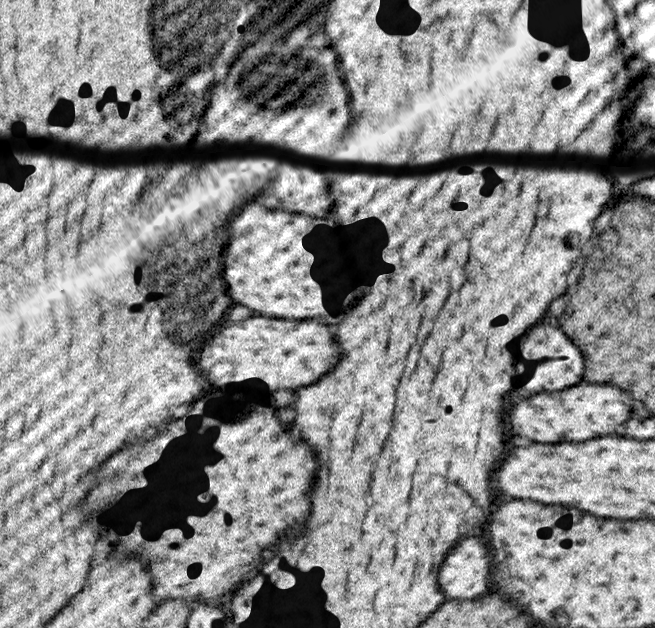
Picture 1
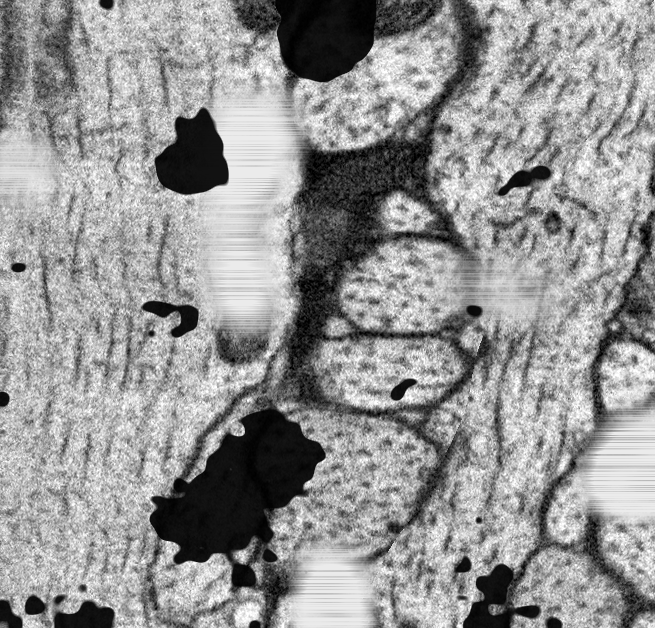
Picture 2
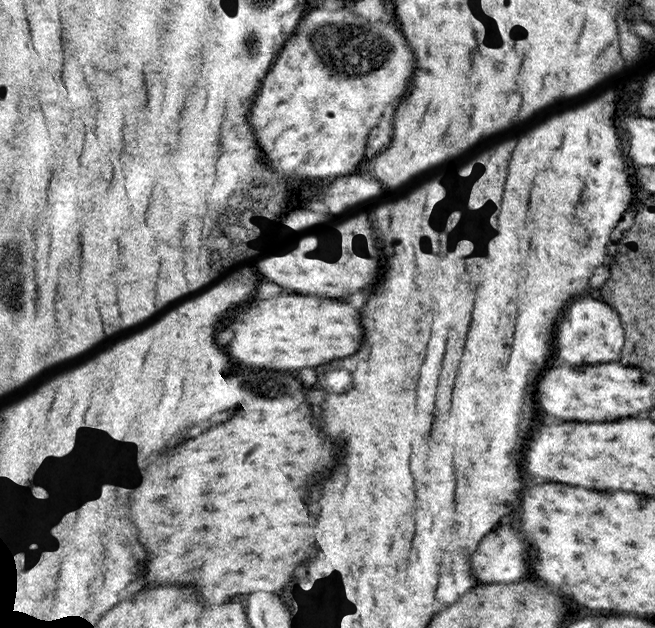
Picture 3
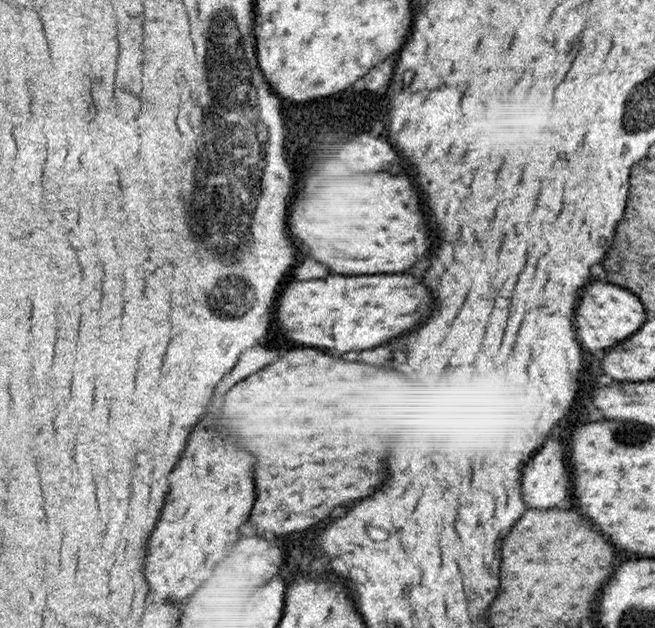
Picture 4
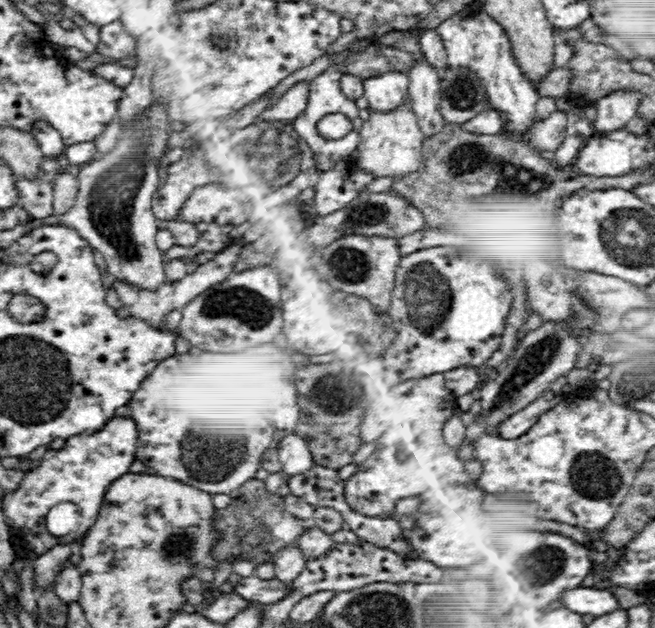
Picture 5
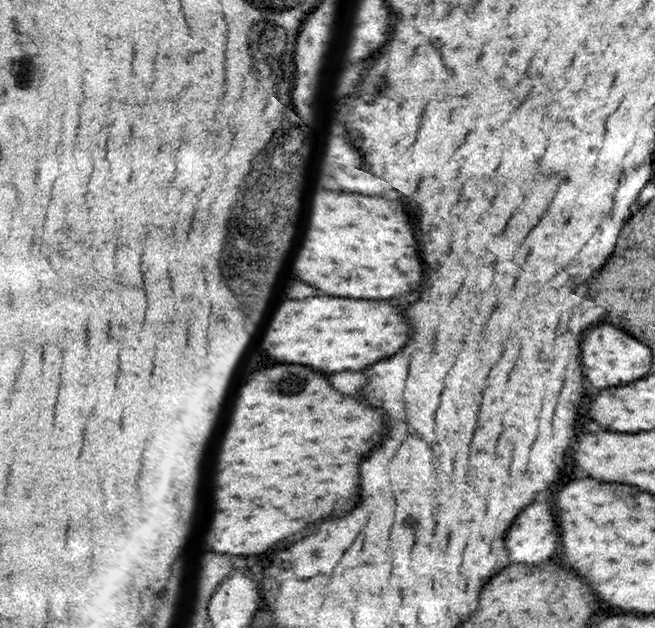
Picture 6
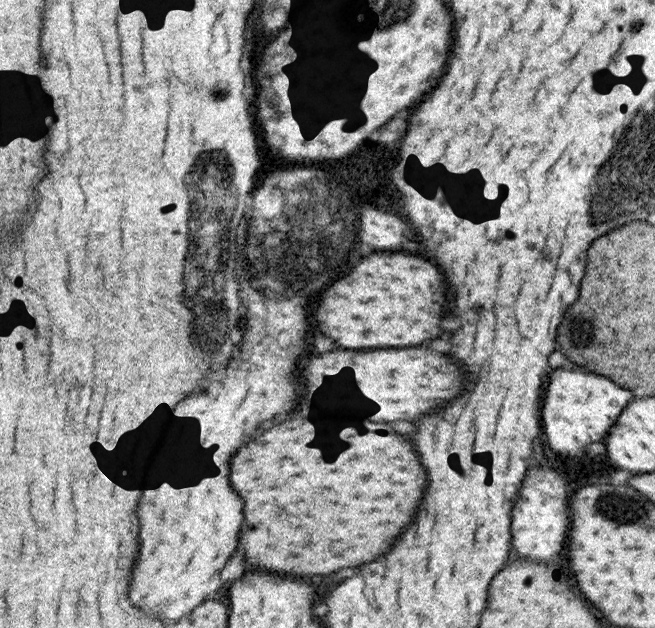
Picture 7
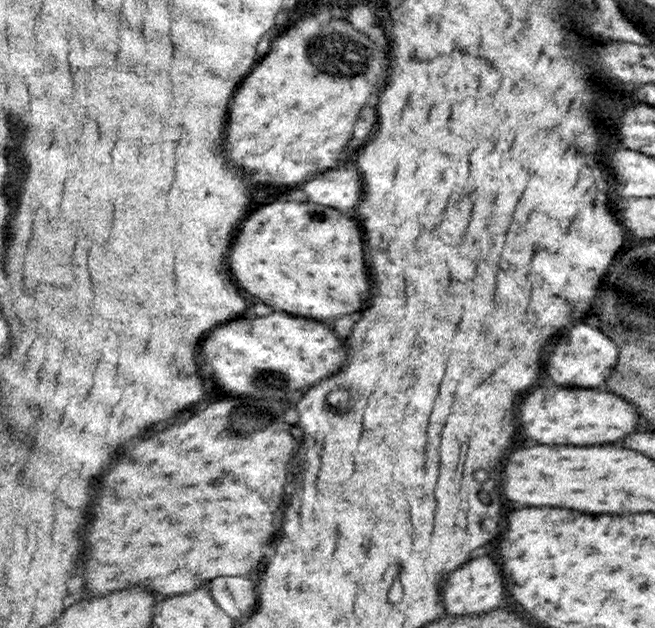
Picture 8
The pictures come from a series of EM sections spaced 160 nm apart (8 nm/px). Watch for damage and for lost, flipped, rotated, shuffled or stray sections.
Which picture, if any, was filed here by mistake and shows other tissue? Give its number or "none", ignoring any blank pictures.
5

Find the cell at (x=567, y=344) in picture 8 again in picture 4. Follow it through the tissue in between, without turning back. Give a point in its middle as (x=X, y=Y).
(x=606, y=316)

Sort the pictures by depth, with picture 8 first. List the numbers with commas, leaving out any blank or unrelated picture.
8, 3, 1, 6, 4, 2, 7

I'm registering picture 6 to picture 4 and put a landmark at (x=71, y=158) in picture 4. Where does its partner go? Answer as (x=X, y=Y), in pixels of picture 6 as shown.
(x=111, y=184)

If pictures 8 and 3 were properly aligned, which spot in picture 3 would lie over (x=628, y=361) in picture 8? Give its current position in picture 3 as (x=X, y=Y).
(x=634, y=332)

